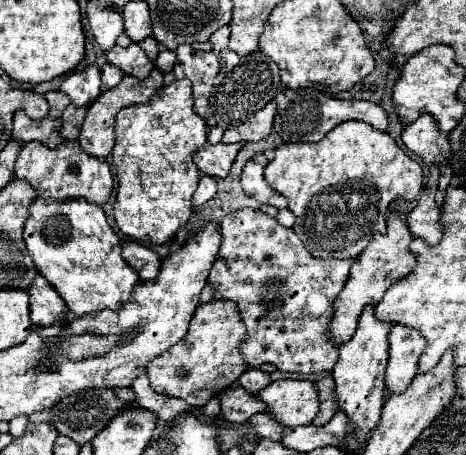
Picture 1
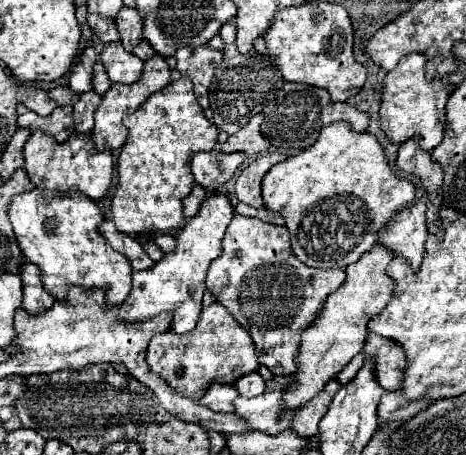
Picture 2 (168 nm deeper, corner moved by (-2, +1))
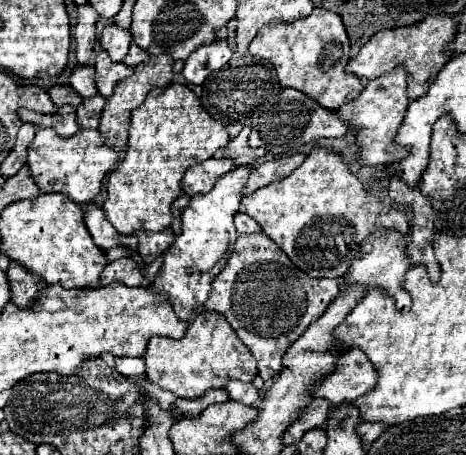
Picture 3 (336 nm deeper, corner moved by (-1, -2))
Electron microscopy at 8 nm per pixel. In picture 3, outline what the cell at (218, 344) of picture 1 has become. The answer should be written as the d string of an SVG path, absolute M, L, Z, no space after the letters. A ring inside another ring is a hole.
M202 311L196 315L182 339L152 337L148 343L148 355L144 353L144 361L146 377L152 383L184 399L200 397L208 389L222 389L232 379L252 381L256 377L254 357L246 351L230 323L214 311Z

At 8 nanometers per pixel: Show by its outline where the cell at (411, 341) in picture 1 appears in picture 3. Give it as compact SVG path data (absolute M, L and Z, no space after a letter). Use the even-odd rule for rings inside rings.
M350 349L338 357L334 371L308 391L314 399L318 397L330 401L332 405L340 405L342 401L354 401L366 391L372 391L376 377L374 365L366 359L364 351Z

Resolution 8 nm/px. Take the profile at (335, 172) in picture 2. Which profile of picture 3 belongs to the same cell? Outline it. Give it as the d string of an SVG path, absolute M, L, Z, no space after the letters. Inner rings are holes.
M314 147L306 161L290 177L270 183L242 201L242 211L260 223L262 231L310 277L338 279L348 271L360 243L378 227L408 233L406 211L384 205L376 193L366 191L362 181L348 169L342 155Z

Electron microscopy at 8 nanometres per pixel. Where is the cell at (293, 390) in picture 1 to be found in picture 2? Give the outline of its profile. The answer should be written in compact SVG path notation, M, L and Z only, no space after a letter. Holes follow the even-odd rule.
M285 388L281 390L267 390L255 398L239 396L235 400L235 412L249 420L253 430L261 430L267 434L279 434L293 424L293 416L297 408L283 408L283 396L287 394Z

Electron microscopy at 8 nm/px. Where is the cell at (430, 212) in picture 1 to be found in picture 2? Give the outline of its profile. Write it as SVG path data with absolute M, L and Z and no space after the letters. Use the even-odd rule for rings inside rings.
M417 202L413 206L397 212L387 228L379 232L379 244L393 248L397 254L405 256L413 270L419 268L425 256L425 240L427 240L427 224L425 224L425 204Z

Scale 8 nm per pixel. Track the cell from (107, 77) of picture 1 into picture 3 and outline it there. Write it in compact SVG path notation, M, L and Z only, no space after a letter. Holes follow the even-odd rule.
M76 65L72 75L68 77L68 83L82 97L94 97L98 93L96 87L94 87L94 67L92 65Z

